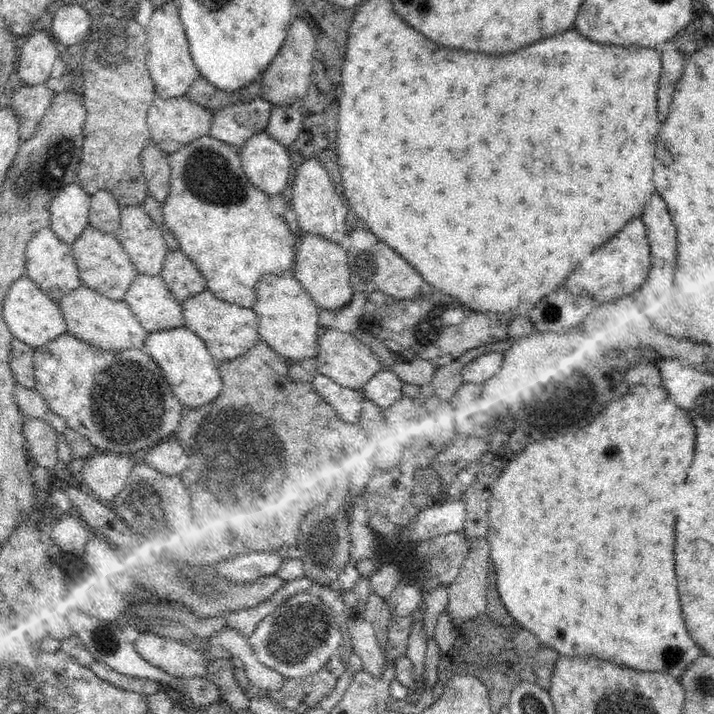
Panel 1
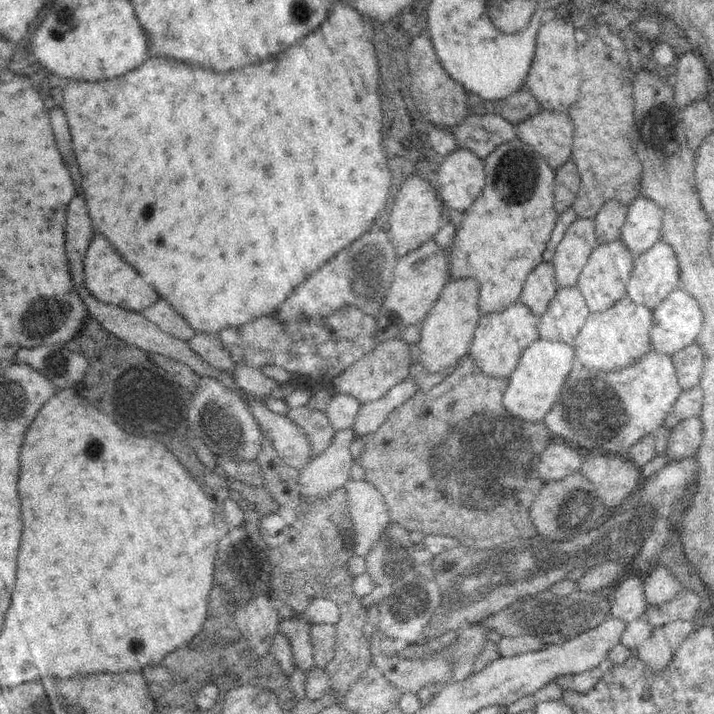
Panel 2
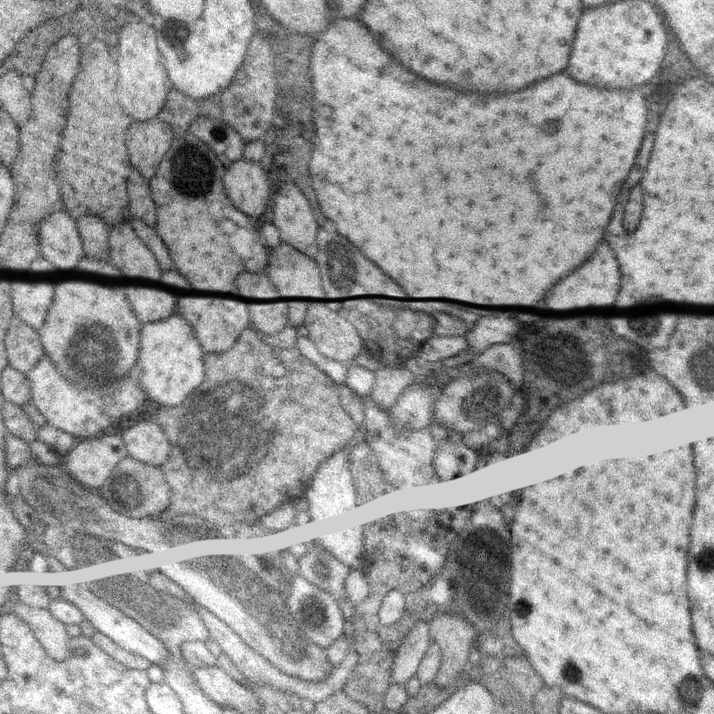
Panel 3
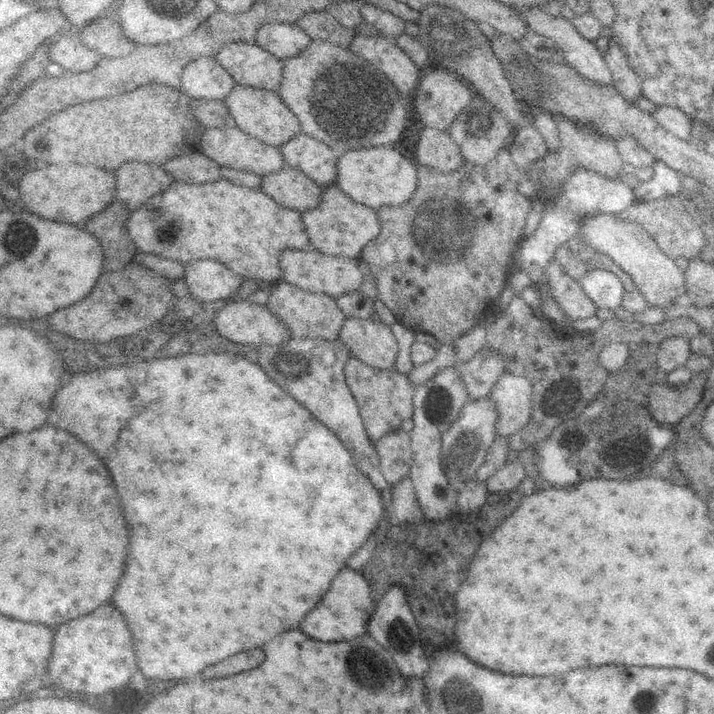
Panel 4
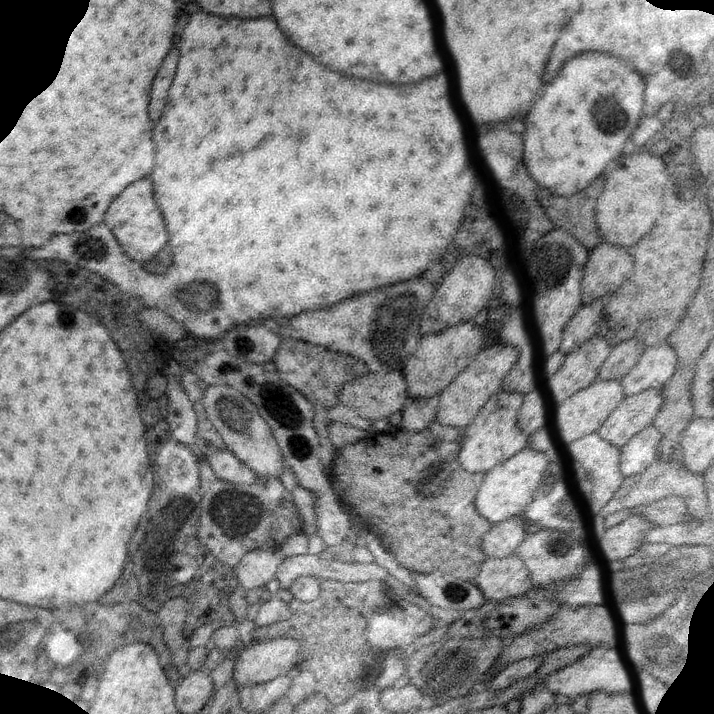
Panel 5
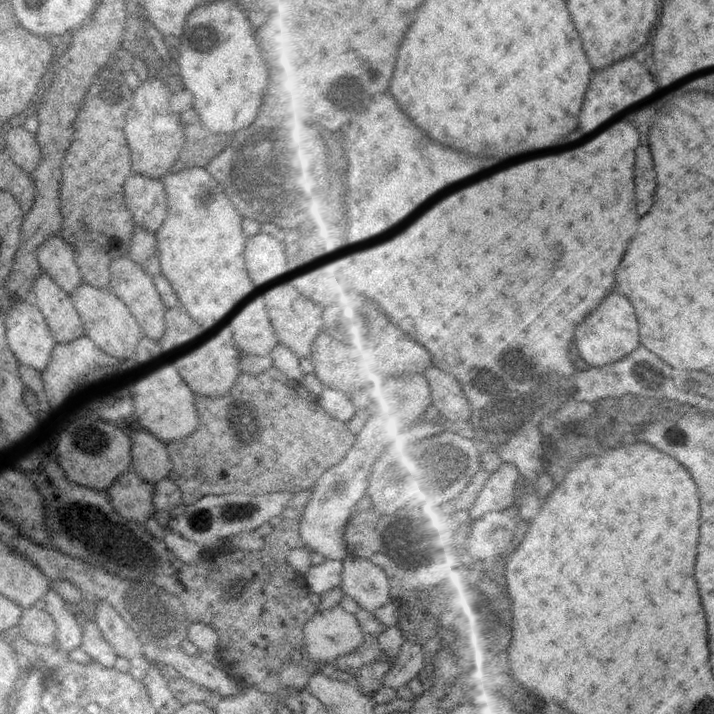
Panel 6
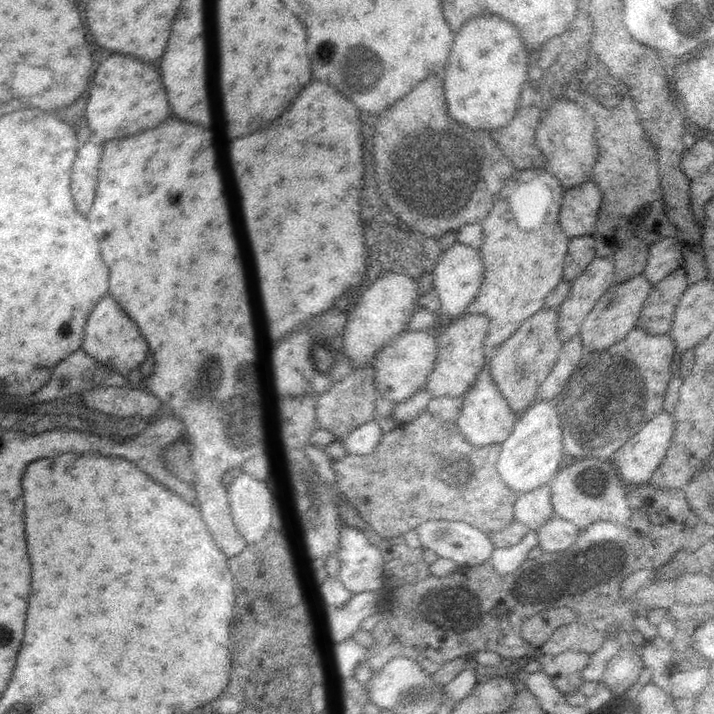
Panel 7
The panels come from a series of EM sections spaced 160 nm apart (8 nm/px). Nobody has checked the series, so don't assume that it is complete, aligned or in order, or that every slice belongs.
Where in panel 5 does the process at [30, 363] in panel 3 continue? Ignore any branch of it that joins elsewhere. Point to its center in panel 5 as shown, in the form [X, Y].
[663, 480]

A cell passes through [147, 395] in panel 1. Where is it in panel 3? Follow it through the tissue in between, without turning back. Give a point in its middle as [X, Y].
[86, 414]

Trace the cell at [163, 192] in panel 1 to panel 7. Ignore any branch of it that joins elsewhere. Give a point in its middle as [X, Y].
[581, 254]

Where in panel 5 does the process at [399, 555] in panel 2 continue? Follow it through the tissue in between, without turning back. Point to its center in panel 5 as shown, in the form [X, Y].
[313, 566]

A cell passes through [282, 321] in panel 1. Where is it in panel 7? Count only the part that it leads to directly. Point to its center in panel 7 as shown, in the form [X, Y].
[461, 359]

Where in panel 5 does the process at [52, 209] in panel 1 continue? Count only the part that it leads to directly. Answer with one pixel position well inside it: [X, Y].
[655, 366]

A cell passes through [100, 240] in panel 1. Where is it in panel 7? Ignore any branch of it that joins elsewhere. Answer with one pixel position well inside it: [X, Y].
[615, 315]

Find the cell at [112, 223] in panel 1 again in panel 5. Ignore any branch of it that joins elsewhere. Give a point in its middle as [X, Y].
[620, 360]

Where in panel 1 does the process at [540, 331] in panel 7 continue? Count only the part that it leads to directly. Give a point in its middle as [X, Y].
[178, 274]

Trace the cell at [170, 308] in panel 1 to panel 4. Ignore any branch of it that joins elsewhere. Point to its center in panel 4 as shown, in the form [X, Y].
[320, 161]

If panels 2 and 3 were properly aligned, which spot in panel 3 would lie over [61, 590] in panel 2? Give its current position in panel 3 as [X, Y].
[642, 612]

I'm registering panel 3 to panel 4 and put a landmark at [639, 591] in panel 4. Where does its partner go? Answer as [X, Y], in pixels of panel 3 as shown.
[617, 622]

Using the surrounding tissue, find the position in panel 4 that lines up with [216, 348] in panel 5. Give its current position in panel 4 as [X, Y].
[423, 480]

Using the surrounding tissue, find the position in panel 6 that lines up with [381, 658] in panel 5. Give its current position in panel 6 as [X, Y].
[217, 627]

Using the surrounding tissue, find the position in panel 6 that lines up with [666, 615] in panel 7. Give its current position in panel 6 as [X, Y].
[30, 591]

